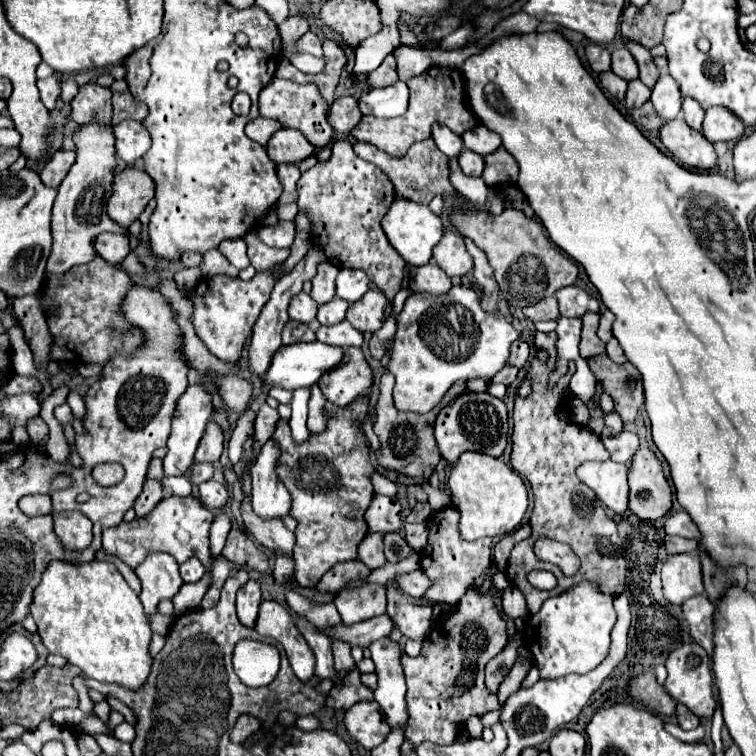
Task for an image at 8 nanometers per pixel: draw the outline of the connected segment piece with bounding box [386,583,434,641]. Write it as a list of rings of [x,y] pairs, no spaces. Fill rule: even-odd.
[[[388,583],[386,589],[388,589],[388,615],[396,621],[402,635],[408,639],[424,641],[434,627],[432,607],[418,605],[394,583]]]

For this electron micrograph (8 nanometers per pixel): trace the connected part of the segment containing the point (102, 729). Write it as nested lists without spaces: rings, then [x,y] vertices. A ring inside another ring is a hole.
[[[96,715],[86,717],[86,719],[84,719],[80,725],[82,725],[82,729],[86,729],[88,733],[102,733],[114,737],[114,731],[108,731],[106,725],[104,725],[104,721],[100,721]]]

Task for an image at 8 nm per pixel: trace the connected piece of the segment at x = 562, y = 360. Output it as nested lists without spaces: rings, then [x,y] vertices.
[[[560,317],[558,319],[558,363],[556,373],[550,377],[550,385],[558,381],[562,373],[566,373],[568,361],[578,355],[578,343],[580,343],[580,331],[582,331],[582,319],[578,317]]]

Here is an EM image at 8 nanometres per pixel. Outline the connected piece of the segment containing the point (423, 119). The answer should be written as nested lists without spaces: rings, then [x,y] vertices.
[[[430,67],[430,69],[426,69],[426,79],[424,79],[424,75],[416,75],[416,77],[408,79],[406,85],[410,89],[408,111],[402,117],[394,117],[394,119],[362,117],[360,123],[351,131],[351,135],[356,141],[372,143],[378,149],[384,149],[386,153],[400,157],[410,149],[412,143],[430,137],[432,123],[442,123],[442,125],[450,127],[456,135],[462,135],[464,131],[478,125],[478,119],[474,119],[472,111],[468,111],[468,105],[464,99],[464,83],[462,83],[462,75],[458,69]]]

